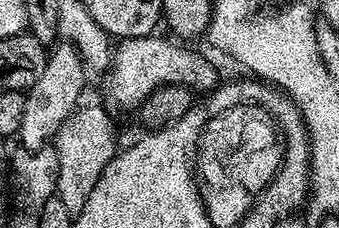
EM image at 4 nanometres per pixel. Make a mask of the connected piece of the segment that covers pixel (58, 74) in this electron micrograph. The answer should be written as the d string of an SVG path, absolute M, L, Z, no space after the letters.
M66 41L56 44L46 60L43 77L39 77L25 95L23 121L17 135L26 150L41 150L55 137L60 125L80 104L85 75L86 64L77 48Z

